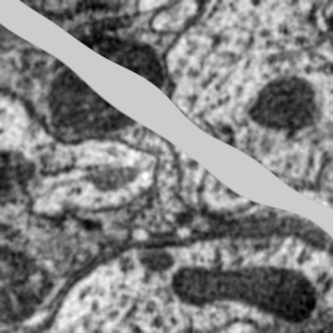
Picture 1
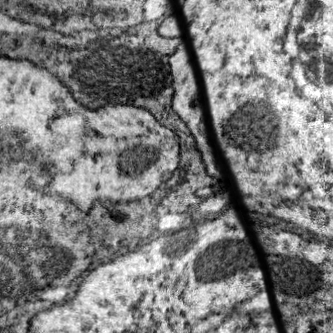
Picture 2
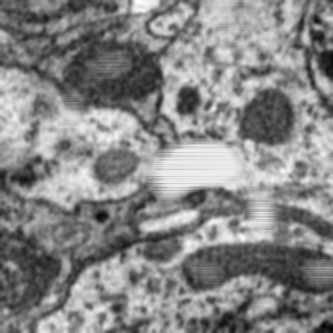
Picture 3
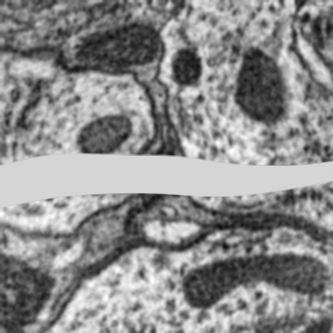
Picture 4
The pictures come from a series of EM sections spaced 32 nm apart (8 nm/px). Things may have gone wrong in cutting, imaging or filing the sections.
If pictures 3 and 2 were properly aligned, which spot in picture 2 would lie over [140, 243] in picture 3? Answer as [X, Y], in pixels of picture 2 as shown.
[159, 240]

